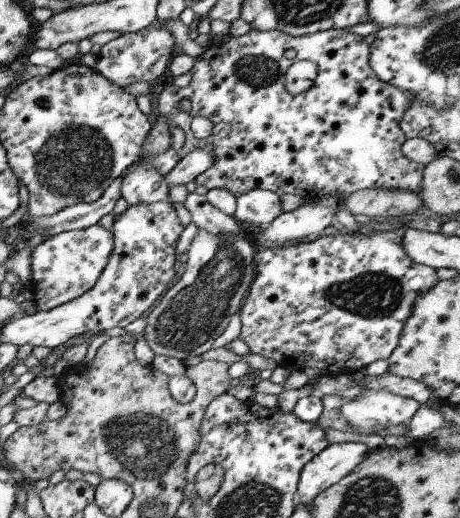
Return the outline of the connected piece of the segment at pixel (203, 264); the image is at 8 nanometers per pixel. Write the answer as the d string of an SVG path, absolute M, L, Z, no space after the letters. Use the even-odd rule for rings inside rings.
M198 230L193 236L185 252L187 260L182 264L181 272L146 313L143 338L155 355L180 361L214 347L214 340L222 334L230 316L239 311L253 279L252 261L257 246L246 241L243 235L243 232L240 235L213 235Z

